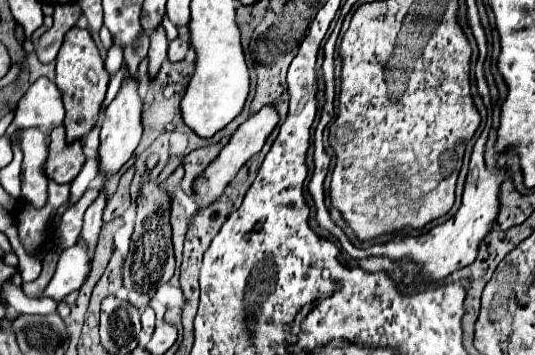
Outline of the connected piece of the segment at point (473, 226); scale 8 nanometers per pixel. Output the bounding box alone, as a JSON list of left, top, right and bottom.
[307,134,505,284]

